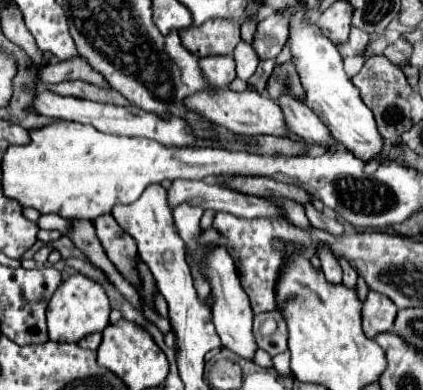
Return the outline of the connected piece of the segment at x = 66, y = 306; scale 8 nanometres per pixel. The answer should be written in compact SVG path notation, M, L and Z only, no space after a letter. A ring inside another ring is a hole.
M73 275L67 281L59 285L59 289L53 293L49 307L47 307L47 327L49 327L49 339L51 341L67 341L77 343L89 333L103 331L109 325L109 299L103 291L103 287L83 275Z

